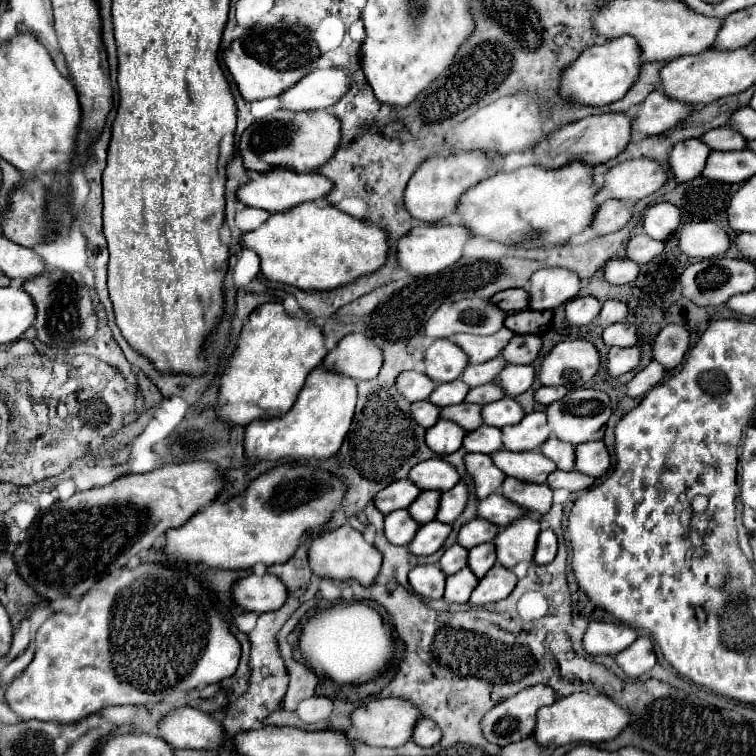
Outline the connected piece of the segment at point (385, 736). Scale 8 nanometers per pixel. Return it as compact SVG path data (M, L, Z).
M374 699L362 707L356 707L350 713L350 721L352 727L358 731L358 739L370 747L400 747L406 741L410 741L412 737L412 729L416 725L416 721L420 719L420 711L416 709L416 705L412 705L410 701L404 699Z

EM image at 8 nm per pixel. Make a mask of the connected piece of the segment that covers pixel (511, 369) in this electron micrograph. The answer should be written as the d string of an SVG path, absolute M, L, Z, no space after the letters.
M506 365L498 375L496 375L496 385L502 387L502 391L508 397L516 397L524 391L530 389L534 381L534 369L532 365Z

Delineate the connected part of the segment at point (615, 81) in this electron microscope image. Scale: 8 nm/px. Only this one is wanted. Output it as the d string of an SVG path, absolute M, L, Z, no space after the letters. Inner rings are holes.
M620 37L616 41L604 41L602 45L586 47L582 55L562 71L558 93L562 99L578 105L610 105L612 101L618 101L626 95L626 91L638 79L640 65L640 49L636 41L632 41L632 37Z

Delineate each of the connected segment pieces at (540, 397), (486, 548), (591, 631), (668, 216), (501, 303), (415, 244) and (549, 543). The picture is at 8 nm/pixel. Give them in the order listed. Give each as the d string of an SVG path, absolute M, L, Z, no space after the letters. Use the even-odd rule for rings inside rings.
M540 387L540 389L536 391L534 399L536 399L538 403L542 403L542 405L548 405L548 403L552 403L552 401L558 401L558 399L564 397L566 393L568 393L566 387Z
M482 543L472 551L468 551L468 567L478 579L482 579L492 569L494 563L496 563L496 551L492 549L492 543Z
M592 621L584 633L582 645L588 655L616 655L636 641L636 631L620 623Z
M656 203L646 209L642 229L656 241L666 241L680 225L680 211L672 203Z
M506 289L490 299L502 311L524 311L528 307L526 289Z
M420 225L408 231L404 237L398 239L398 267L410 275L434 275L446 267L452 267L462 257L462 247L472 235L462 225Z
M542 529L538 535L538 545L534 551L534 563L536 565L548 565L552 563L552 557L556 557L558 541L552 529Z

